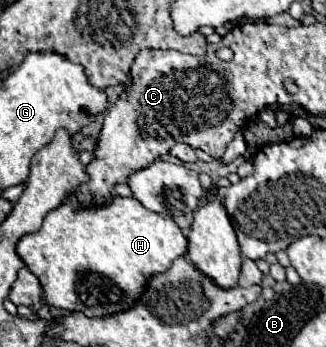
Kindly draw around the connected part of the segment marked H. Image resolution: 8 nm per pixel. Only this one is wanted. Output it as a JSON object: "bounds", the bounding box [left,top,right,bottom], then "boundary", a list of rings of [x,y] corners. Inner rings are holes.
{"bounds":[16,193,188,317],"boundary":[[[70,193],[60,207],[46,215],[40,231],[28,233],[18,241],[16,253],[38,277],[48,305],[66,311],[80,311],[86,317],[102,317],[128,309],[142,295],[148,277],[166,271],[176,257],[186,253],[186,247],[188,241],[172,217],[148,211],[134,197],[114,195],[108,205],[84,207],[78,201],[78,195]]]}

